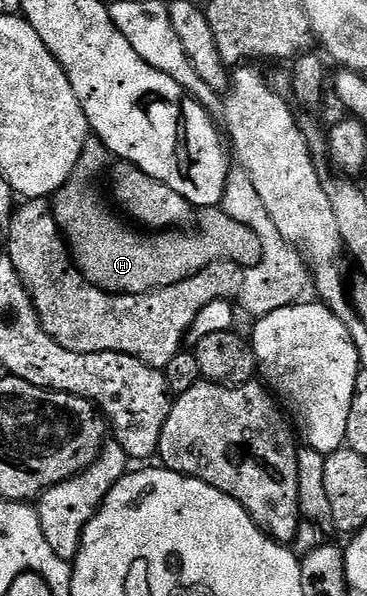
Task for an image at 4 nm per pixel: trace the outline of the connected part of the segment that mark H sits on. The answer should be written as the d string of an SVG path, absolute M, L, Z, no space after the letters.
M90 135L85 140L85 146L79 155L79 163L75 163L75 171L71 171L65 186L51 198L55 223L61 228L61 236L65 238L74 265L87 279L87 283L99 287L104 293L138 297L144 293L153 293L156 289L171 287L175 283L183 283L183 279L191 279L195 275L199 275L207 267L214 265L216 261L230 261L247 270L254 269L263 259L263 243L259 239L259 235L255 235L255 231L251 231L251 227L237 222L236 219L231 219L231 215L227 215L225 210L220 207L200 210L199 216L196 218L196 221L198 220L197 230L194 233L185 233L189 231L182 231L180 228L142 231L140 228L134 227L128 220L118 216L107 197L107 202L105 202L105 197L101 194L100 187L97 186L97 177L103 176L104 173L106 176L110 165L111 154L108 147L98 137Z

